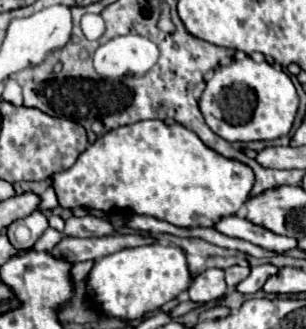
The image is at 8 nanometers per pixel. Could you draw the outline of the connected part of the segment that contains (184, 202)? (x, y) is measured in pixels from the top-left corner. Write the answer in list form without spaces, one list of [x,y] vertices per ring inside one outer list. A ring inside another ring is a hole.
[[[138,121],[134,125],[118,127],[94,141],[70,169],[52,175],[52,187],[60,207],[84,207],[104,213],[128,211],[150,215],[176,227],[210,227],[220,217],[236,215],[248,199],[254,181],[254,173],[248,165],[214,153],[190,129],[178,123],[166,125],[164,121]]]

